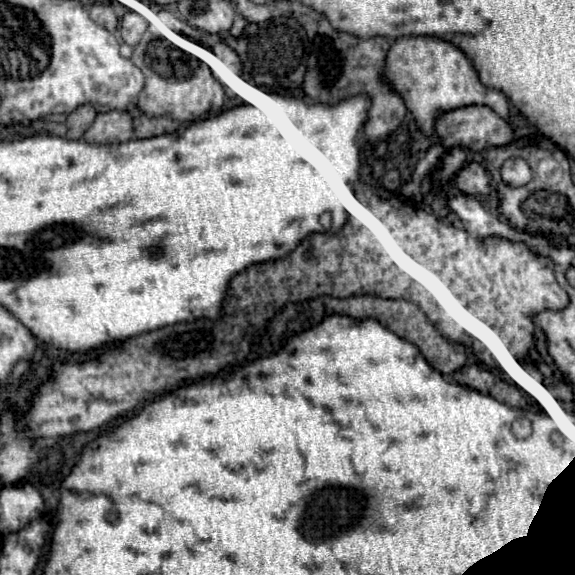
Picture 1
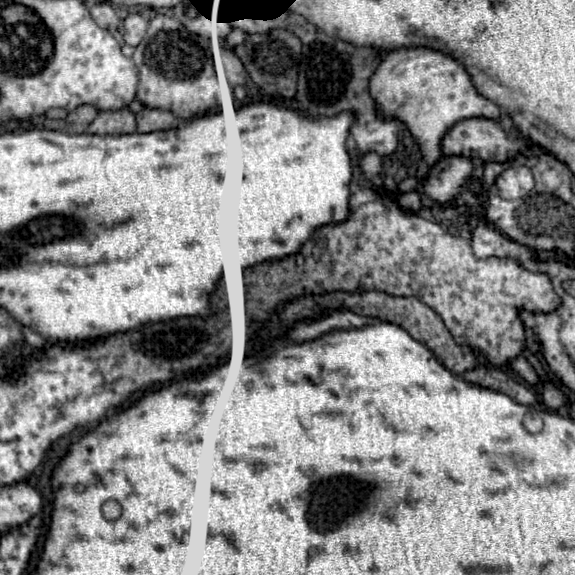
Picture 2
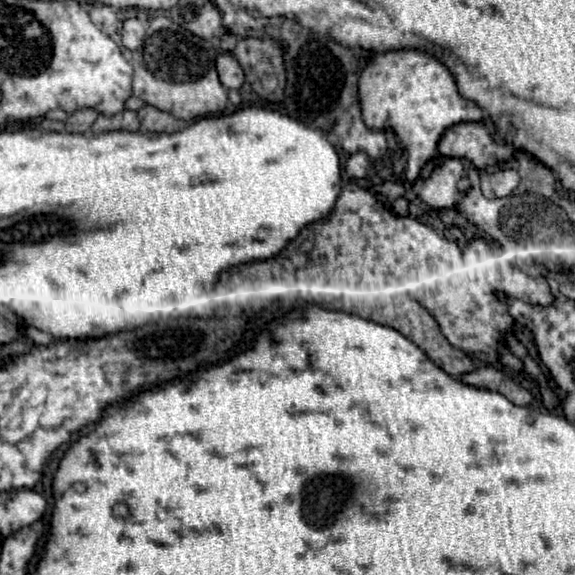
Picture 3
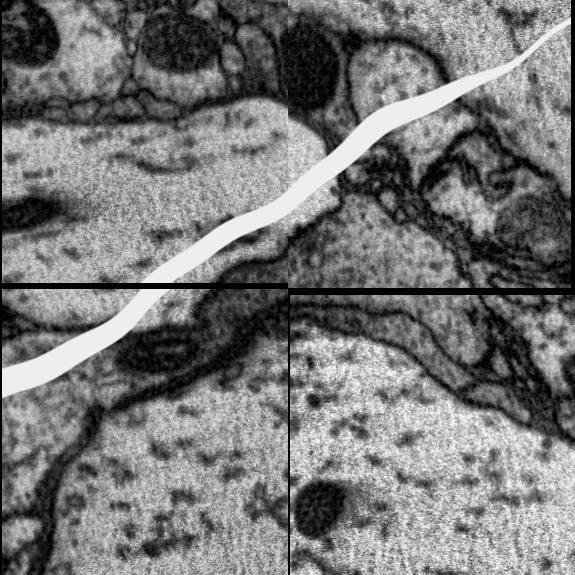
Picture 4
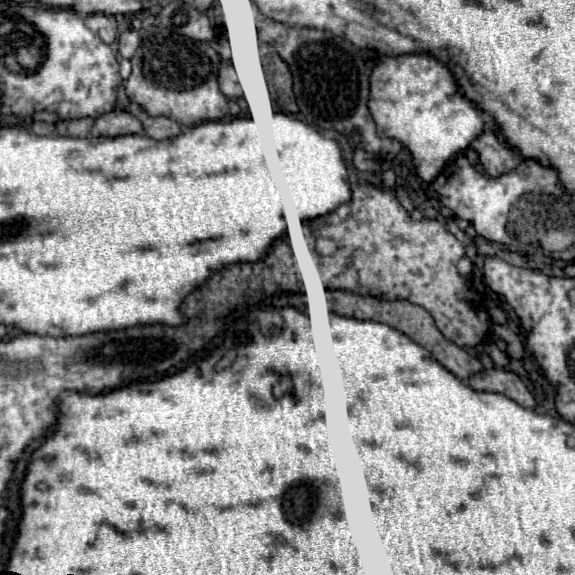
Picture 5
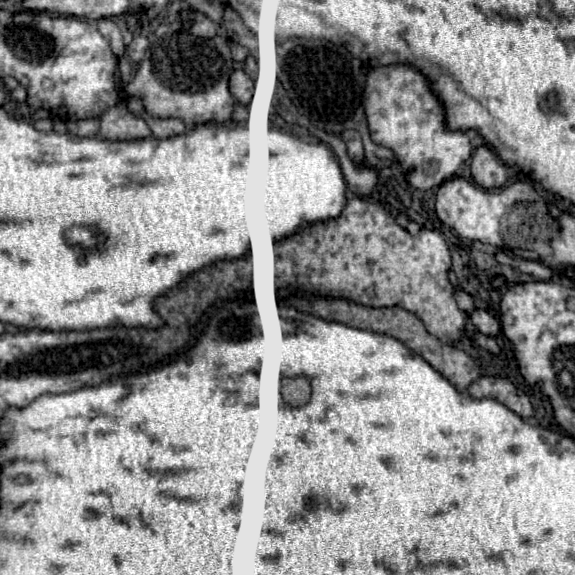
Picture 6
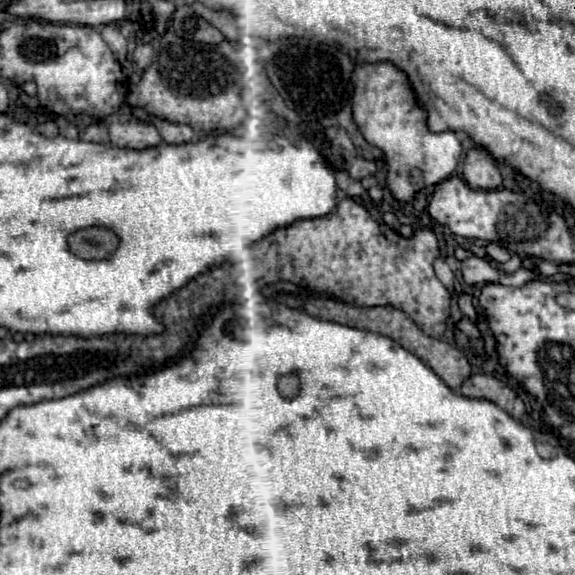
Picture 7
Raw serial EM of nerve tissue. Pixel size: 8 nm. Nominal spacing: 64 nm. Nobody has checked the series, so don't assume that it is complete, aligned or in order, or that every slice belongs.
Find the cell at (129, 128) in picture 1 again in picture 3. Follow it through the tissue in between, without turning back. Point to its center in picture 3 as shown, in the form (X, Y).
(127, 120)

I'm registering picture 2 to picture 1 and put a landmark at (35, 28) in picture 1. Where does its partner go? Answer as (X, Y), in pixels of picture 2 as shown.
(35, 26)

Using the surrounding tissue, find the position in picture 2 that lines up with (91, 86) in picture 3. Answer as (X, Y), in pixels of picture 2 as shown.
(92, 86)

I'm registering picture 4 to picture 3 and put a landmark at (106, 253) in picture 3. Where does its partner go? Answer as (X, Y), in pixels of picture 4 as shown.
(106, 239)

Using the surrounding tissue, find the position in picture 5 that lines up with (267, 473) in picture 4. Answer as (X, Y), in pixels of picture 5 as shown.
(254, 469)

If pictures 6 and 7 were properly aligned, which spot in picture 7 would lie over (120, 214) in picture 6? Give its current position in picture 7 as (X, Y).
(130, 219)

